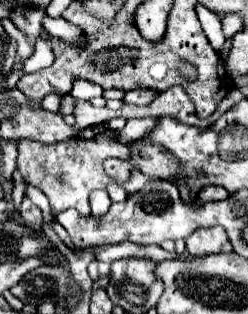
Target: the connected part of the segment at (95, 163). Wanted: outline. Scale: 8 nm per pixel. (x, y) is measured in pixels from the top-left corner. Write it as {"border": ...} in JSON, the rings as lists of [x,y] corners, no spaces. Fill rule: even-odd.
{"border":[[[104,130],[90,140],[72,138],[60,144],[36,144],[32,140],[20,140],[16,166],[24,180],[34,180],[34,186],[40,188],[50,198],[52,216],[68,208],[78,210],[80,216],[90,216],[88,196],[94,190],[106,190],[110,184],[110,178],[104,174],[102,160],[110,156],[130,160],[132,158],[130,146],[132,146],[130,142],[122,142],[112,130]]]}

